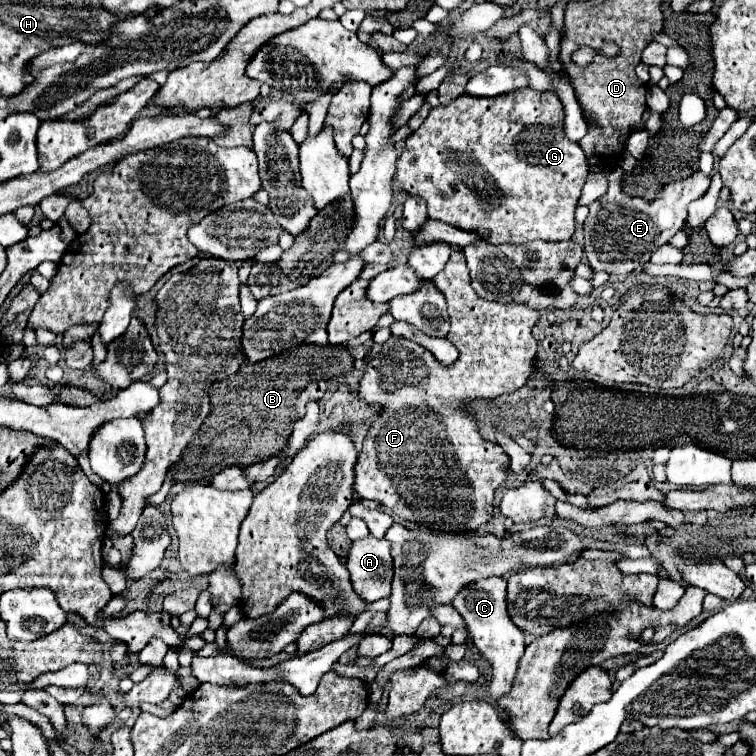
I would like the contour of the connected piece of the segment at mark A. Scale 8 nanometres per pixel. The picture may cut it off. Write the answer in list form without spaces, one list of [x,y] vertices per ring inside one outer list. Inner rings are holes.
[[[373,536],[355,540],[347,554],[347,570],[353,590],[365,602],[389,598],[393,578],[391,544],[385,538],[377,540]]]

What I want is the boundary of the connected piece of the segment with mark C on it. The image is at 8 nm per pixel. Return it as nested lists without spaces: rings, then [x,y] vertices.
[[[487,578],[487,580],[477,580],[465,586],[457,598],[453,600],[453,606],[457,612],[463,616],[471,640],[477,644],[479,652],[491,662],[493,666],[493,678],[491,678],[491,696],[497,700],[501,694],[507,692],[507,688],[513,682],[513,662],[517,662],[523,656],[525,650],[525,634],[521,628],[509,620],[507,612],[507,582],[503,578]]]

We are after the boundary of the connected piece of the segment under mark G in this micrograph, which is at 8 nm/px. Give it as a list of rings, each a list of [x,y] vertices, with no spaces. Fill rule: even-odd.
[[[519,88],[517,92],[507,92],[505,96],[493,96],[493,98],[477,98],[477,96],[461,94],[451,104],[433,108],[429,112],[429,116],[425,118],[425,122],[407,138],[405,152],[399,156],[399,162],[397,162],[399,186],[403,190],[407,190],[409,194],[421,196],[427,202],[429,218],[441,220],[445,224],[451,224],[451,226],[467,230],[467,232],[485,234],[485,236],[489,236],[491,244],[507,244],[507,242],[527,244],[531,240],[545,240],[545,242],[569,240],[575,232],[575,208],[577,208],[577,200],[581,196],[581,188],[589,176],[589,164],[587,164],[587,158],[585,158],[581,146],[571,142],[565,136],[563,120],[565,120],[565,110],[555,92],[537,92],[533,88]]]

